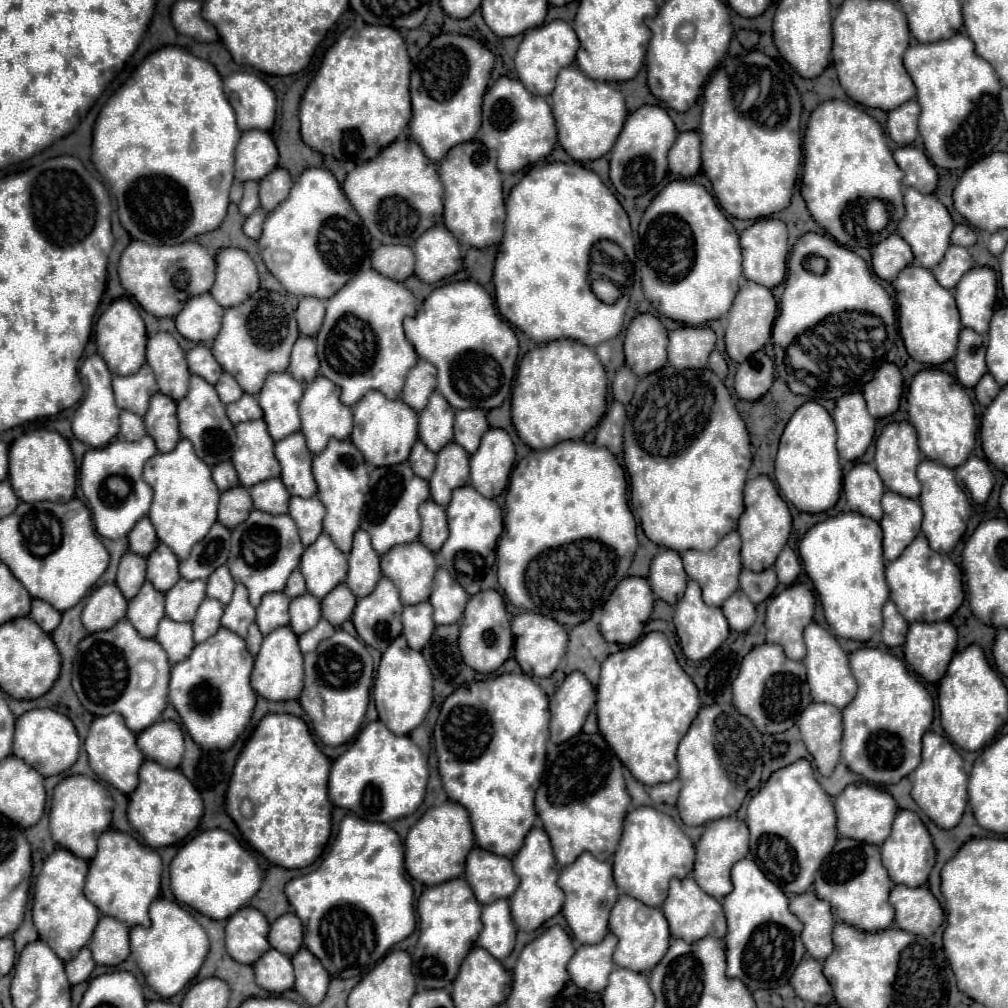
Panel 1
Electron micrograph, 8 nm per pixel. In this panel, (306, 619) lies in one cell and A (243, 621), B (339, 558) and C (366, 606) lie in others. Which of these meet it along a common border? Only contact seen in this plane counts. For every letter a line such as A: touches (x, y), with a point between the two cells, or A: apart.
A: apart
B: touches (312, 595)
C: apart

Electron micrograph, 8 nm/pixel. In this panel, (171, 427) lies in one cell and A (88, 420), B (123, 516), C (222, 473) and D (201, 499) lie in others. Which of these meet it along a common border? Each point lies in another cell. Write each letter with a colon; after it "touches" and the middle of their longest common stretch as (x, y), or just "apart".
A: apart
B: touches (154, 441)
C: apart
D: touches (171, 450)

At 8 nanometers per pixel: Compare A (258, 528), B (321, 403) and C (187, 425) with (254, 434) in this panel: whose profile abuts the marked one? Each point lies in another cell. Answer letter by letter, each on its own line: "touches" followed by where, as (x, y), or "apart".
A: apart
B: apart
C: touches (233, 442)

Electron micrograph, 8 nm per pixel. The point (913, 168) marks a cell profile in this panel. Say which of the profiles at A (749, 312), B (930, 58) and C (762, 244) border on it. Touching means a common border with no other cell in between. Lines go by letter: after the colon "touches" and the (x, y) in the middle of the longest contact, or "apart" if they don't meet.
A: apart
B: touches (930, 159)
C: apart

